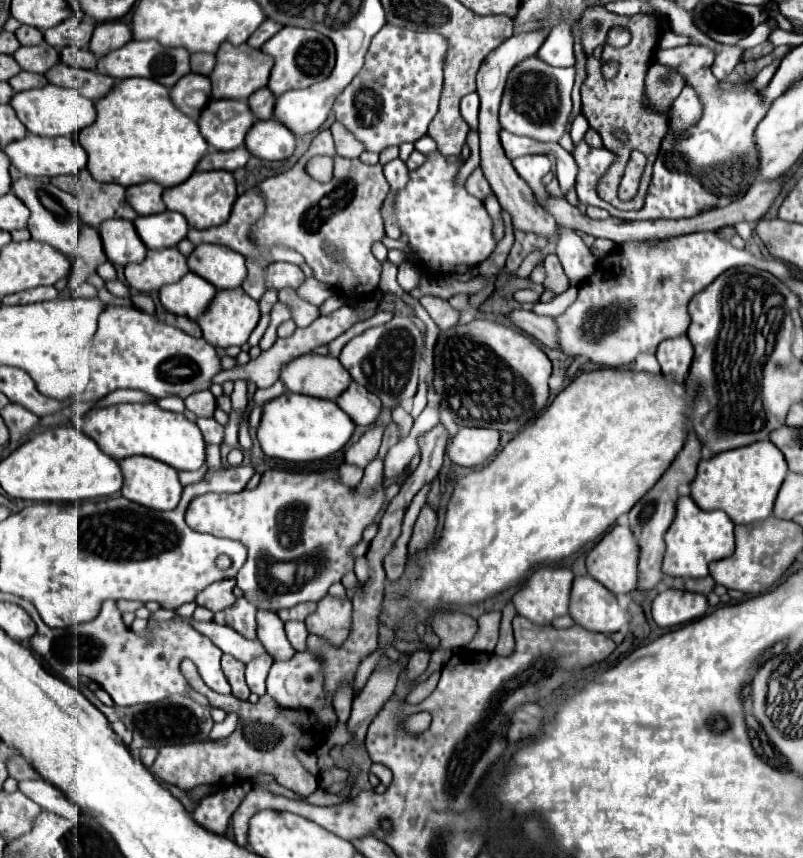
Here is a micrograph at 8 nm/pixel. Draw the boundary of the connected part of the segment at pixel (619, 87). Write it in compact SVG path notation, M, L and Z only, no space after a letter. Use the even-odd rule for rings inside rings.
M604 6L588 8L584 12L584 16L580 18L580 28L582 28L582 46L588 54L588 76L586 76L584 86L582 86L582 114L588 120L590 128L594 128L602 136L604 146L618 154L618 160L608 168L606 176L598 184L598 196L602 200L610 202L618 210L640 210L644 204L644 196L648 192L648 184L652 178L652 166L654 166L654 160L658 156L660 142L666 136L666 128L668 128L668 114L658 114L650 108L644 108L644 76L646 76L648 66L652 64L652 58L654 58L654 52L658 48L658 40L660 40L662 32L652 16L642 16L642 14L618 16L618 14L608 12ZM612 26L624 26L630 30L632 40L628 46L614 48L614 46L606 44L606 34ZM598 46L604 48L600 60L592 56L594 48L598 48ZM606 60L616 60L620 64L620 72L614 80L604 80L604 76L600 72L600 66ZM618 130L622 130L626 134L624 142L614 136ZM632 150L640 150L642 154L646 154L648 164L646 164L646 172L642 174L640 190L638 190L636 198L630 202L622 202L622 200L618 200L618 184L624 176L624 168L626 168L626 162L628 162Z

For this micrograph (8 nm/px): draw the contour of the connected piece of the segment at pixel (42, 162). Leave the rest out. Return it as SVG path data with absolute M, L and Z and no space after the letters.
M28 134L26 138L18 142L10 142L2 148L2 152L8 156L10 164L18 168L24 176L60 176L78 174L82 168L86 168L86 152L80 144L76 144L72 138L44 138L36 134Z

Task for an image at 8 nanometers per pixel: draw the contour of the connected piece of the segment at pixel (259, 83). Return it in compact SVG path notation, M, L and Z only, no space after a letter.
M230 42L220 44L216 52L216 68L210 72L212 80L212 98L234 98L234 100L246 100L256 90L264 88L268 84L268 76L272 70L272 58L266 56L262 50L250 48L248 44L232 46Z

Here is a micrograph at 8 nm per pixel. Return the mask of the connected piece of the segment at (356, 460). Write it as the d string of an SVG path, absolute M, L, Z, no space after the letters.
M376 424L374 428L370 428L356 444L352 444L352 446L346 450L346 462L364 468L364 466L378 454L382 434L384 434L384 426Z

